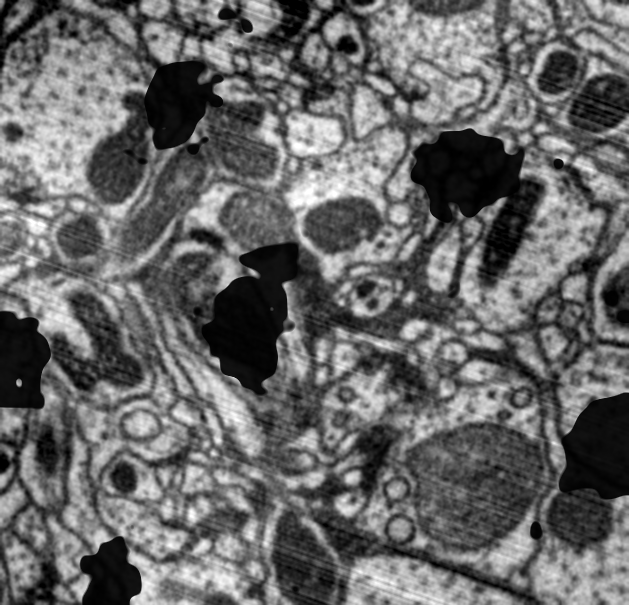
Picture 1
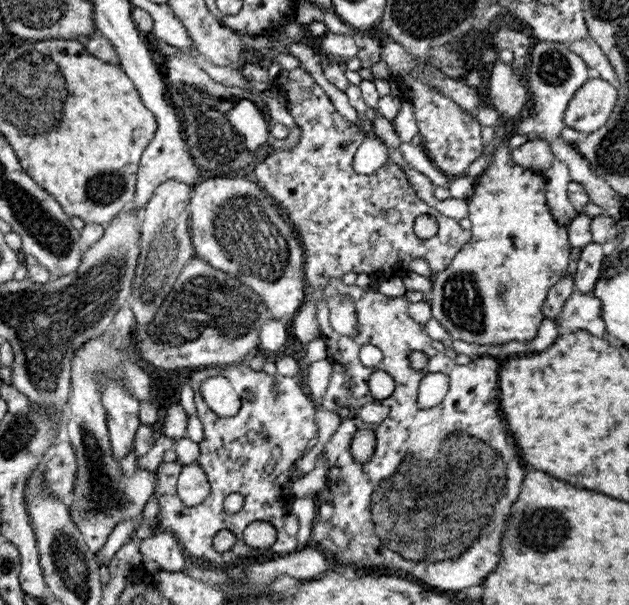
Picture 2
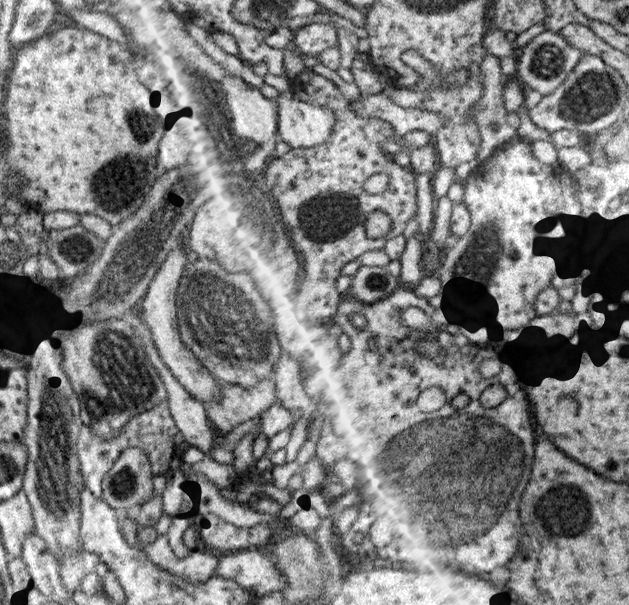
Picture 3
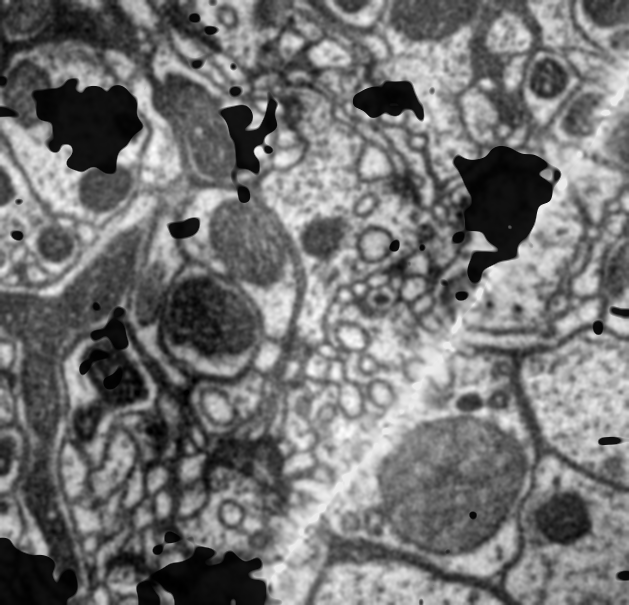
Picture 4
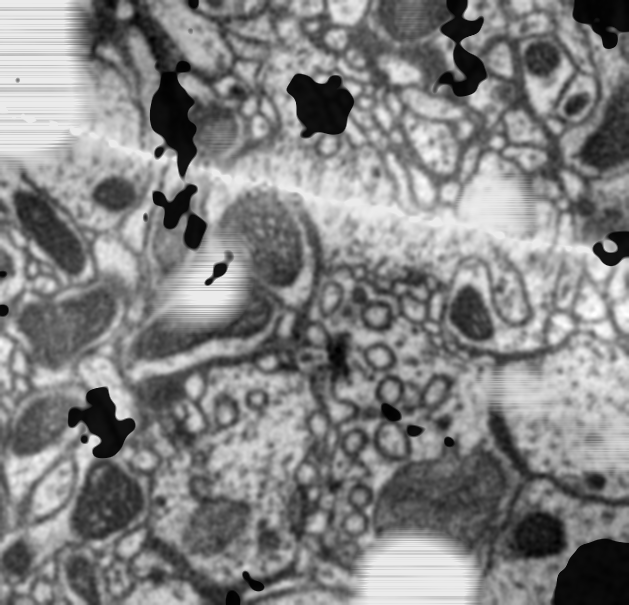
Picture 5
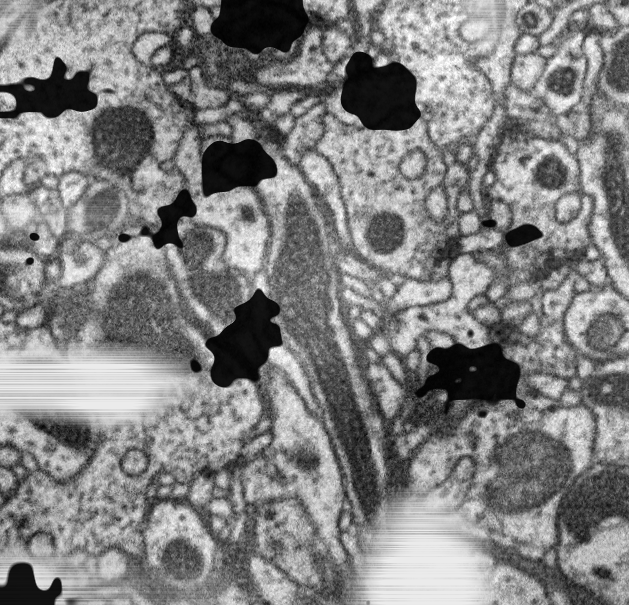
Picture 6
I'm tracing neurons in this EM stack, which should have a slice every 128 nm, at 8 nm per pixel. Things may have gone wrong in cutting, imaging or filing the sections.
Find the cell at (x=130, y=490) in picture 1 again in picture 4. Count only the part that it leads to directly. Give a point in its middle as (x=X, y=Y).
(x=120, y=458)

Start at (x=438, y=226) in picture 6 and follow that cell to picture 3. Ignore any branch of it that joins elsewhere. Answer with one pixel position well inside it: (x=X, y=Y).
(x=319, y=191)

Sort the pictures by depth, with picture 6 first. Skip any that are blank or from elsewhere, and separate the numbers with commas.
6, 1, 3, 4, 2, 5

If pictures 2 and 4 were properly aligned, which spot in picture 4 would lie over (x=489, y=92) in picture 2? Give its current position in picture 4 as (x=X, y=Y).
(x=484, y=100)

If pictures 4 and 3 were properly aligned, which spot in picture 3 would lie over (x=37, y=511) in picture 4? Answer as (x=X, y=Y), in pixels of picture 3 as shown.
(x=48, y=513)

